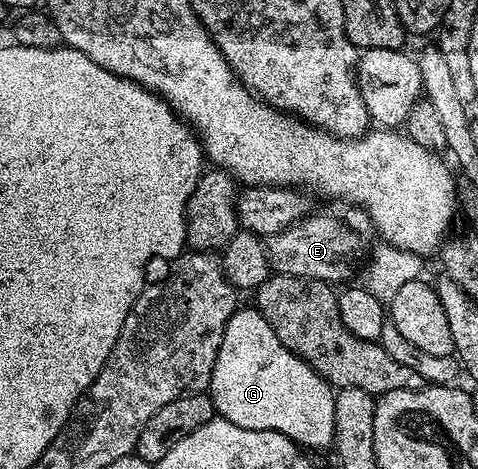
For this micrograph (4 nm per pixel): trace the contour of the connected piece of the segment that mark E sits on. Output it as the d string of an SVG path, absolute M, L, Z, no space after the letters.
M312 214L285 230L276 233L266 241L267 263L280 276L304 276L310 280L336 282L351 272L355 255L362 250L360 233L347 227L342 219L335 216Z

